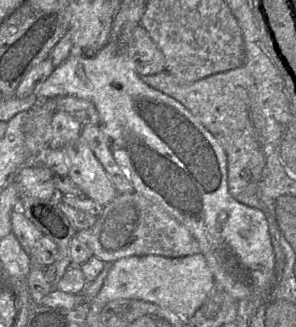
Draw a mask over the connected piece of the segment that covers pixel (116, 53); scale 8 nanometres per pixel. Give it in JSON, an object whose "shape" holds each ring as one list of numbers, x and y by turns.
{"shape":[[109,40,92,57,69,55,38,88,36,95,39,100,71,96,95,105,99,126,109,140,114,160,131,182,134,192,163,208,191,233,199,243,214,280,232,298,238,302,263,297,273,287,275,254,265,213,239,203,230,195,227,156,220,143,181,103,142,82,126,46]]}

